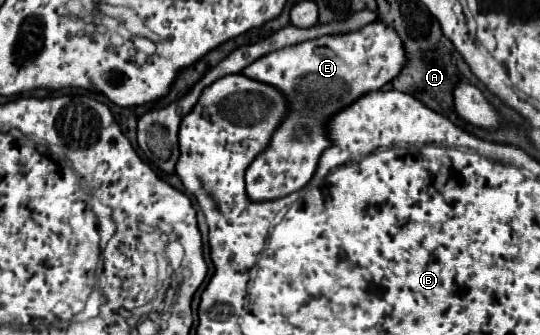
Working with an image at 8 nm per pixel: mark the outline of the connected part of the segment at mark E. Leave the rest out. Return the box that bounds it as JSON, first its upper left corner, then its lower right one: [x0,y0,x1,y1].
[243,21,405,203]

